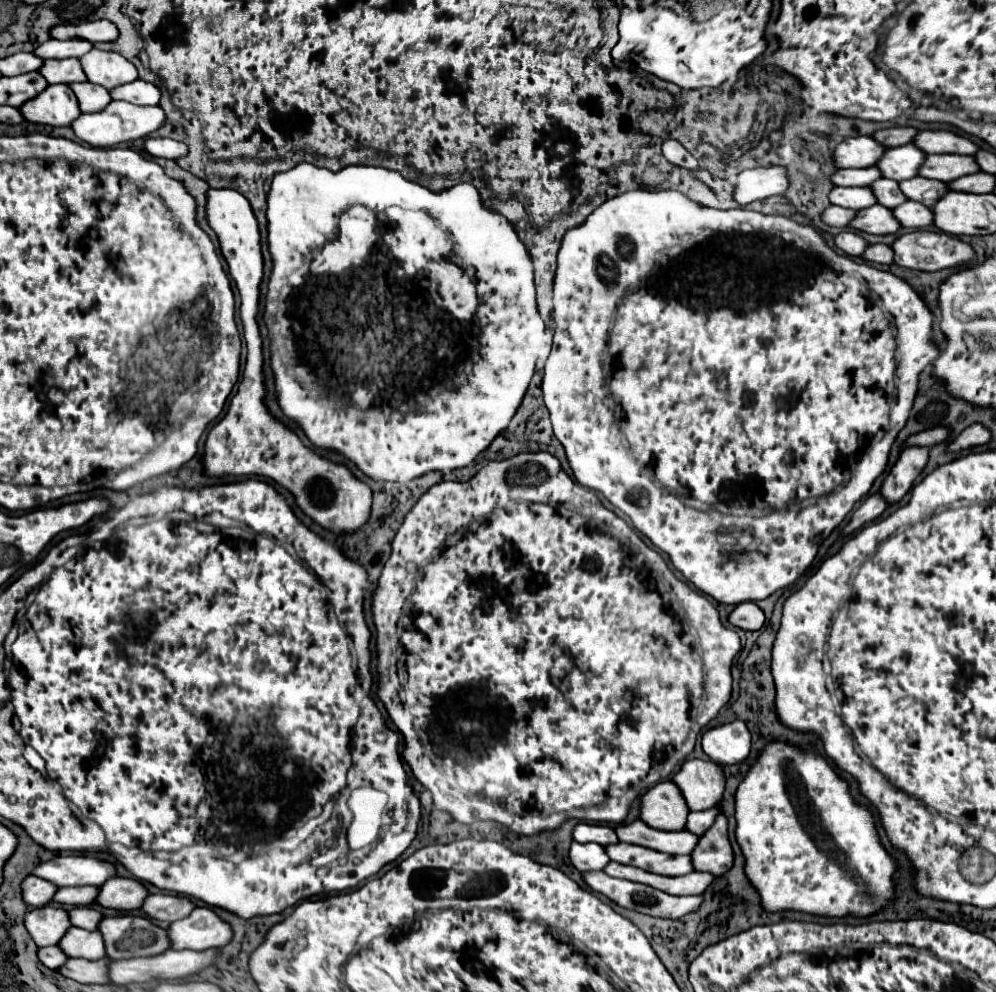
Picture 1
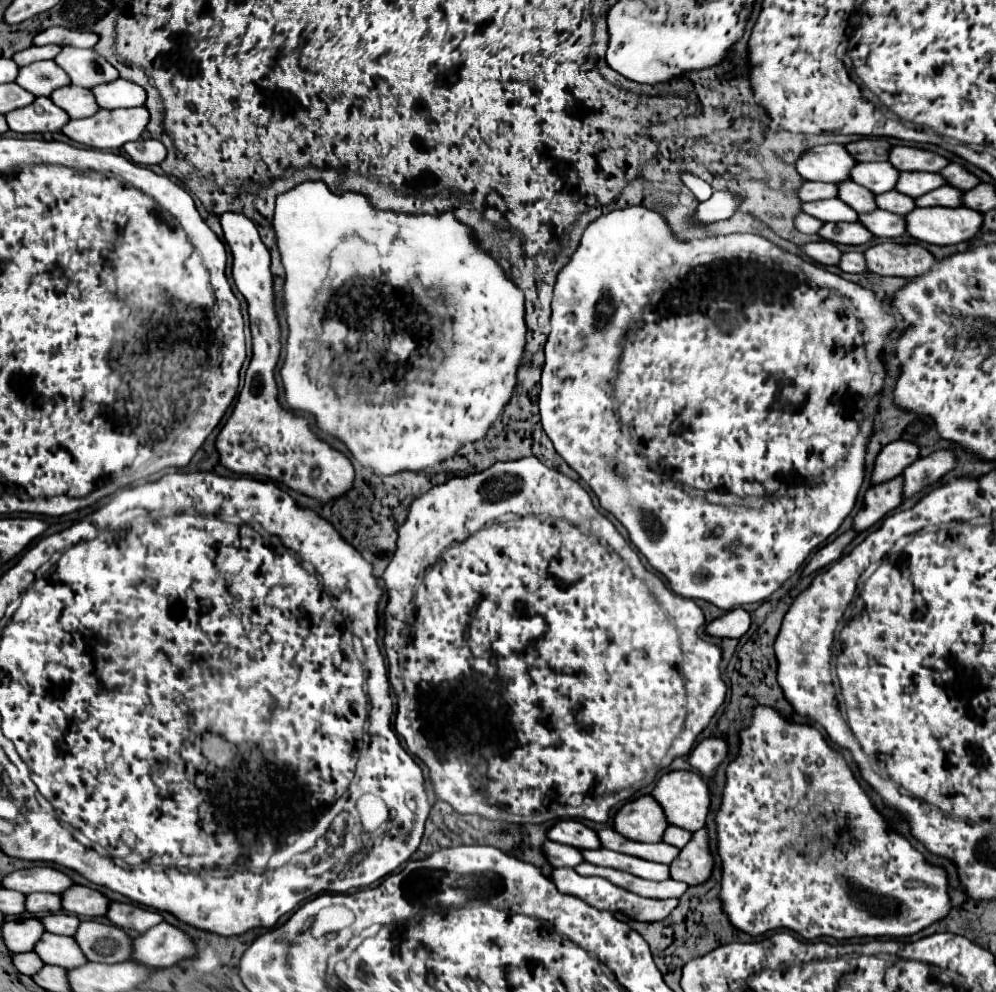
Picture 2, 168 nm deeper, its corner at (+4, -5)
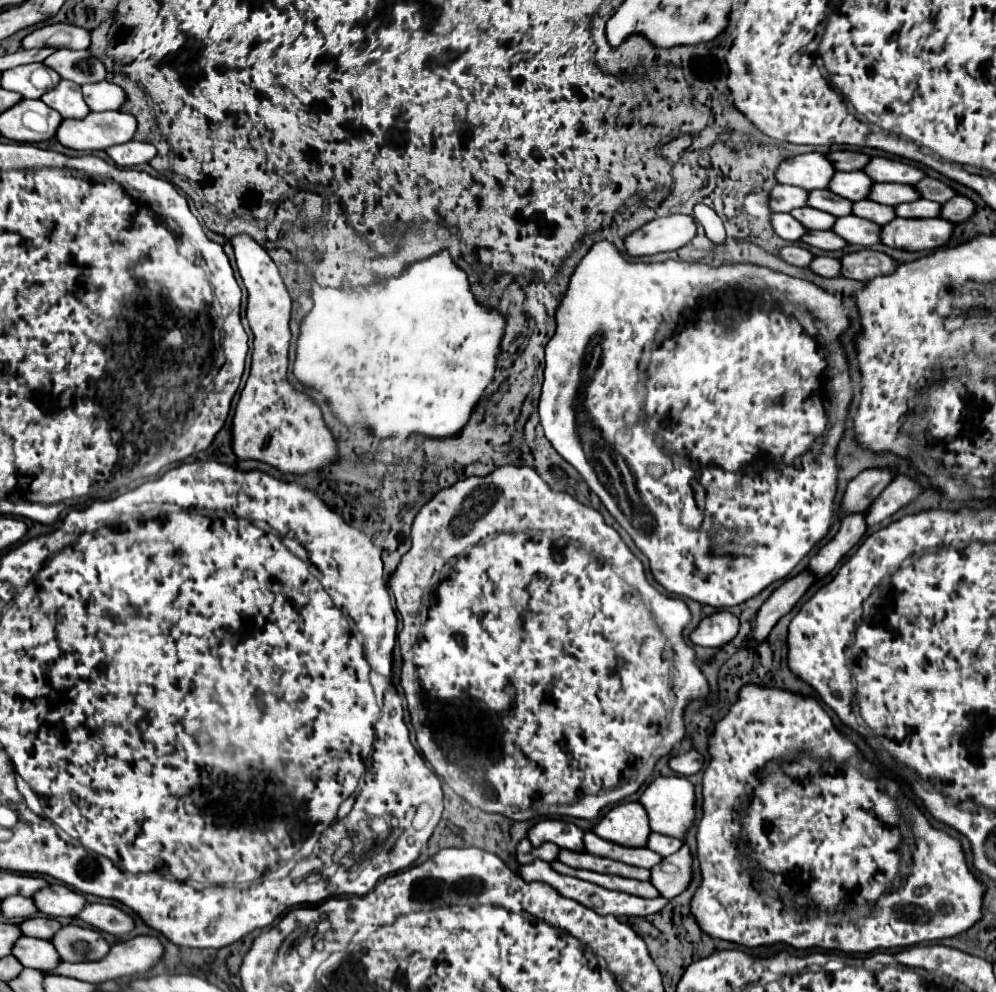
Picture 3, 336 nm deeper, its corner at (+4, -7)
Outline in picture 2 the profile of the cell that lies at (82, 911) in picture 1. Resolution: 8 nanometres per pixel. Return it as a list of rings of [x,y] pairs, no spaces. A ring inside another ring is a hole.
[[[67,913],[43,915],[41,923],[43,923],[45,931],[55,933],[55,935],[73,935],[79,927],[79,919],[75,915],[67,915]]]

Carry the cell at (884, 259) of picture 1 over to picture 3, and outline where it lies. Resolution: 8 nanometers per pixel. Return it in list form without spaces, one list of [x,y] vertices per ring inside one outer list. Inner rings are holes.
[[[817,257],[813,259],[811,269],[823,277],[837,277],[841,275],[841,261],[833,257]]]

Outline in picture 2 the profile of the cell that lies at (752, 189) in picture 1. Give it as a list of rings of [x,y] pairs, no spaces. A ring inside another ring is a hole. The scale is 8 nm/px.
[[[715,191],[709,201],[699,203],[697,211],[693,213],[693,225],[709,225],[721,219],[729,219],[739,205],[739,197],[729,191]]]

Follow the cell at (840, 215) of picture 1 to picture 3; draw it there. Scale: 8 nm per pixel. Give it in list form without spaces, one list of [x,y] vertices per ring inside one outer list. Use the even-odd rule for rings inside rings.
[[[773,213],[771,221],[777,235],[781,235],[787,241],[799,241],[807,231],[799,221],[793,221],[793,215],[789,213]]]

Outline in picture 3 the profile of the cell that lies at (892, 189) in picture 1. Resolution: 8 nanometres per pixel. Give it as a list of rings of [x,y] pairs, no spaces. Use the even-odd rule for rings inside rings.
[[[817,189],[809,193],[809,205],[815,209],[825,209],[827,213],[833,213],[835,217],[851,215],[853,213],[853,201],[829,191],[829,189]]]

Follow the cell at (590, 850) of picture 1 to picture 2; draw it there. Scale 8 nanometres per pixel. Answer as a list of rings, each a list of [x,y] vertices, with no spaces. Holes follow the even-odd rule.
[[[545,841],[541,845],[541,849],[543,849],[543,855],[545,855],[547,863],[553,865],[553,867],[575,867],[583,861],[579,849],[569,847],[569,845],[561,845],[561,843],[555,843],[555,841]]]

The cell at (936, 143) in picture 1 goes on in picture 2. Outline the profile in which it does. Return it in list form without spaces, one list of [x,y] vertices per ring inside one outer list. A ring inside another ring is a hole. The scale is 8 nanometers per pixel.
[[[897,145],[889,151],[889,163],[897,167],[897,171],[927,171],[927,173],[939,173],[949,161],[937,153],[923,151],[917,147],[905,147]]]

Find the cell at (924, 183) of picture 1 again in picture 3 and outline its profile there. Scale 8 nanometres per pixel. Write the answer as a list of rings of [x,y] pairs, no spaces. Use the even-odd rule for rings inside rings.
[[[861,199],[853,205],[853,215],[857,217],[865,217],[869,221],[875,221],[879,225],[887,225],[889,221],[893,221],[897,215],[895,215],[895,207],[891,205],[883,205],[883,203],[877,203],[877,201],[871,201],[871,199]]]

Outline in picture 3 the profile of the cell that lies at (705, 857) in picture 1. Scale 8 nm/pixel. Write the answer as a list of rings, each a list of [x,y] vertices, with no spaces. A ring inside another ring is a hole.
[[[683,845],[677,853],[665,857],[661,865],[651,869],[651,883],[661,891],[663,897],[673,899],[683,893],[693,879],[693,857],[691,849]]]

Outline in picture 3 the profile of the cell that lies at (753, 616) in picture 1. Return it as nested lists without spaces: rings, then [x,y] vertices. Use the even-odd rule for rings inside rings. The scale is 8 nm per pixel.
[[[719,611],[705,617],[691,633],[693,645],[701,647],[723,647],[739,633],[739,619],[729,611]]]

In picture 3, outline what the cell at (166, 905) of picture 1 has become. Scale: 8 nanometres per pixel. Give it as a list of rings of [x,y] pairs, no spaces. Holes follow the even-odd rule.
[[[91,903],[77,917],[83,919],[85,923],[93,925],[95,929],[111,933],[111,935],[127,935],[127,933],[131,933],[135,929],[133,917],[127,915],[123,909],[119,909],[115,905]]]

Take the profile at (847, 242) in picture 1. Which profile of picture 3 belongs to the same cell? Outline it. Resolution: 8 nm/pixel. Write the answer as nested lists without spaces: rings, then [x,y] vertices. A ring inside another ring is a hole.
[[[787,245],[779,251],[779,255],[781,255],[783,261],[787,261],[791,265],[797,265],[797,267],[809,267],[811,261],[815,259],[815,255],[809,249],[799,247],[799,245]]]

